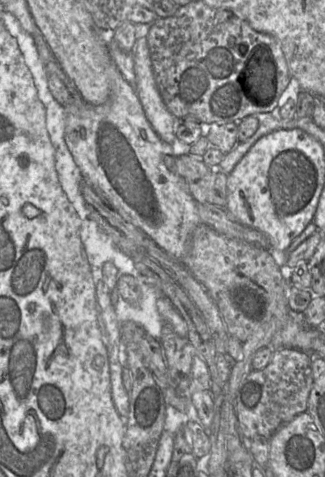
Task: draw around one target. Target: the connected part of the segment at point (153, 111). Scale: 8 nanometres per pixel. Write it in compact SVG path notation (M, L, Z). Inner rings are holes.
M138 38L132 50L135 91L144 114L161 140L171 144L176 139L179 122L167 109L159 93L146 38Z

